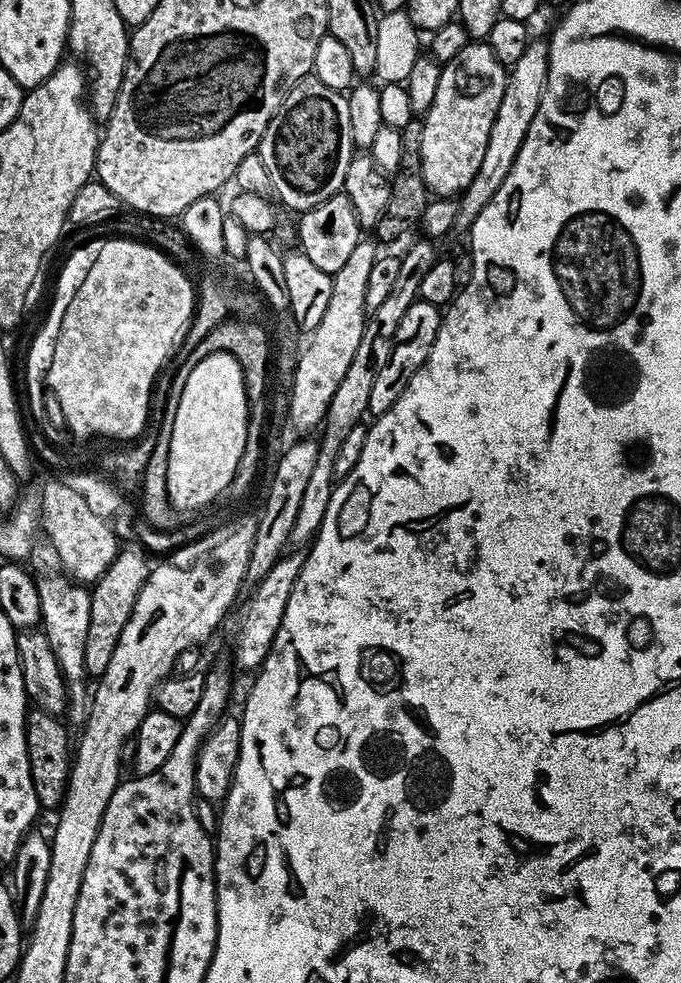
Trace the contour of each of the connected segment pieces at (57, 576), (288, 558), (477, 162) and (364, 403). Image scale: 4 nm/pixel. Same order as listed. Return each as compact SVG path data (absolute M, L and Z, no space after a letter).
M63 571L48 572L36 580L38 602L40 603L39 627L50 638L54 656L68 683L67 715L72 715L76 726L83 725L90 703L90 688L84 685L89 675L86 670L86 633L90 630L91 591L85 585L75 581Z
M300 550L289 551L280 557L280 560L255 585L256 588L248 597L243 597L239 605L236 616L236 649L233 650L232 656L236 659L237 669L256 670L261 667L266 658L266 654L272 648L274 638L278 634L278 626L282 626L282 618L286 614L286 602L290 602L290 590L294 590L294 582L304 565L305 553Z
M469 42L441 67L438 94L434 94L430 110L422 116L421 170L429 193L440 198L452 198L470 186L474 174L478 174L478 166L482 166L482 157L486 155L490 126L494 126L494 114L498 114L498 102L502 102L507 81L505 65L501 64L487 42Z
M420 238L417 244L409 246L408 253L400 256L398 278L394 281L390 295L383 300L382 306L378 306L378 310L367 313L362 330L362 342L358 342L358 351L355 352L354 359L350 361L350 366L346 366L346 378L338 382L338 390L334 390L334 398L330 398L328 415L322 424L324 433L318 436L318 460L314 462L314 471L310 473L306 490L302 493L302 502L298 505L298 518L294 518L291 539L293 545L307 545L322 526L322 518L326 518L326 506L330 506L332 489L338 480L334 474L334 458L338 458L338 449L342 446L346 434L350 434L350 430L354 430L354 426L358 426L365 419L374 378L378 378L382 366L386 366L386 358L390 358L398 322L402 322L402 314L406 314L406 310L410 310L412 303L418 299L422 278L426 278L430 266L434 266L438 259L438 252L432 244L435 243L431 239Z

